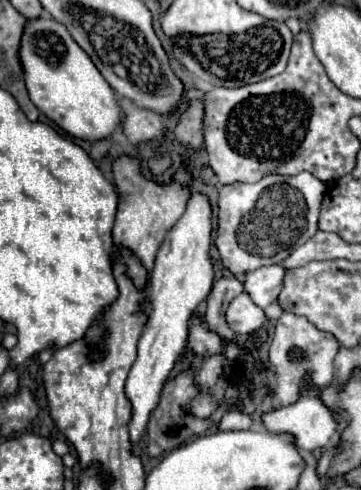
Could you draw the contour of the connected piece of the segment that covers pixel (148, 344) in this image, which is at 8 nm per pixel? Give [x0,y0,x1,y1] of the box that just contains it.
[126,192,214,444]

